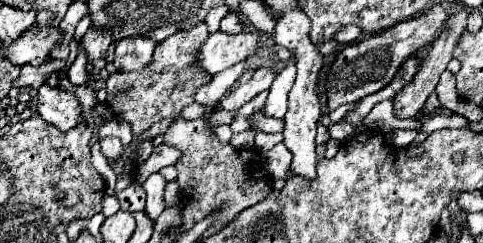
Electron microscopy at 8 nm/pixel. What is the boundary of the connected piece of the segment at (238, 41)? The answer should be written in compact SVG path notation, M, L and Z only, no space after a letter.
M214 33L208 35L208 39L202 43L202 49L198 53L198 63L200 69L206 71L208 75L220 73L240 61L250 59L256 55L260 47L260 37L256 33Z

